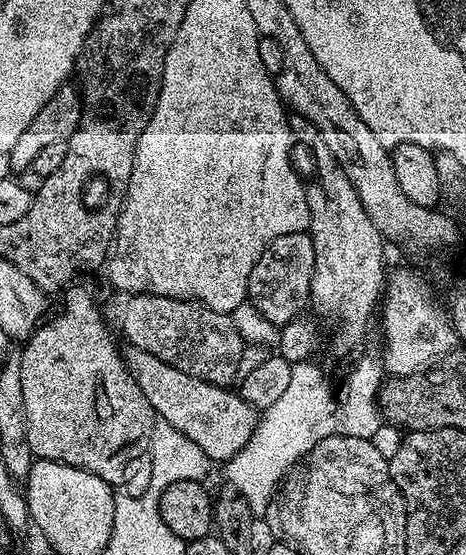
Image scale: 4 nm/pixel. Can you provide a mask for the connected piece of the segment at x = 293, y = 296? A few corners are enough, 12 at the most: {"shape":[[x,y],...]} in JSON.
{"shape":[[285,233],[249,273],[247,299],[275,329],[311,298],[313,241]]}

